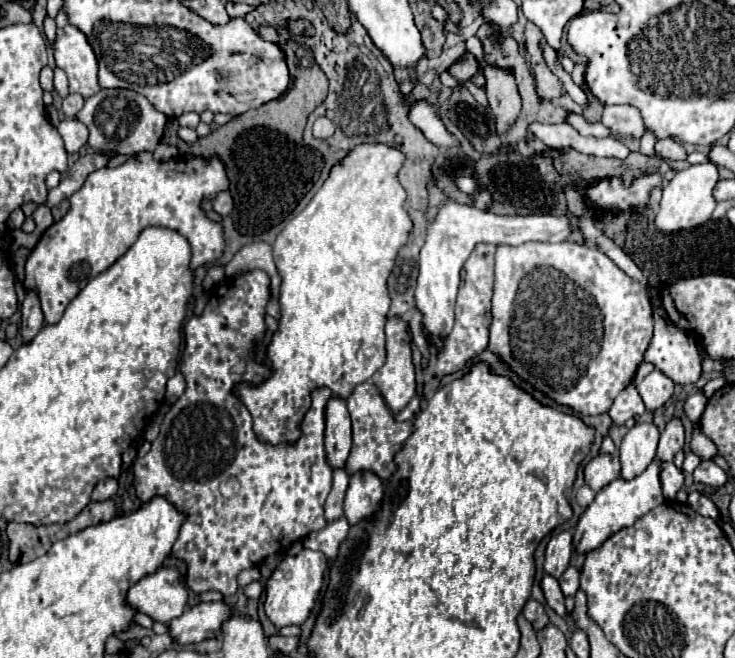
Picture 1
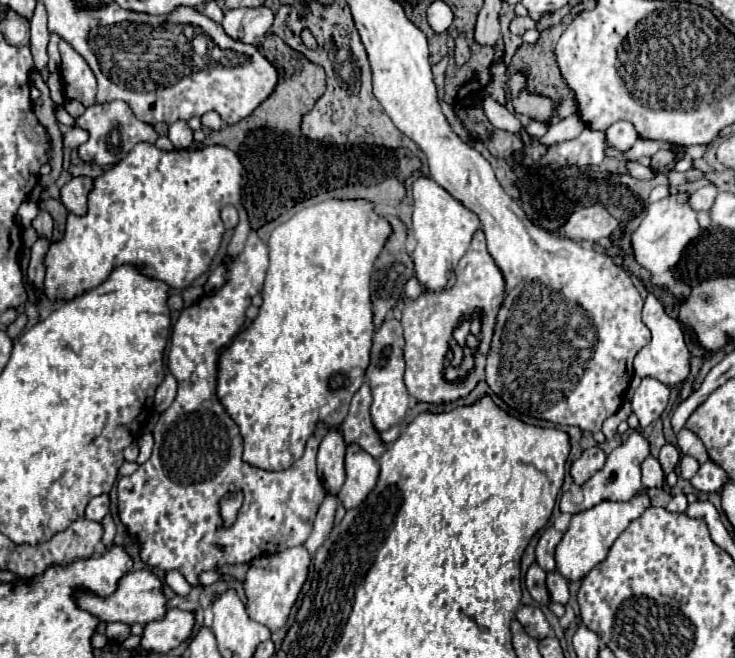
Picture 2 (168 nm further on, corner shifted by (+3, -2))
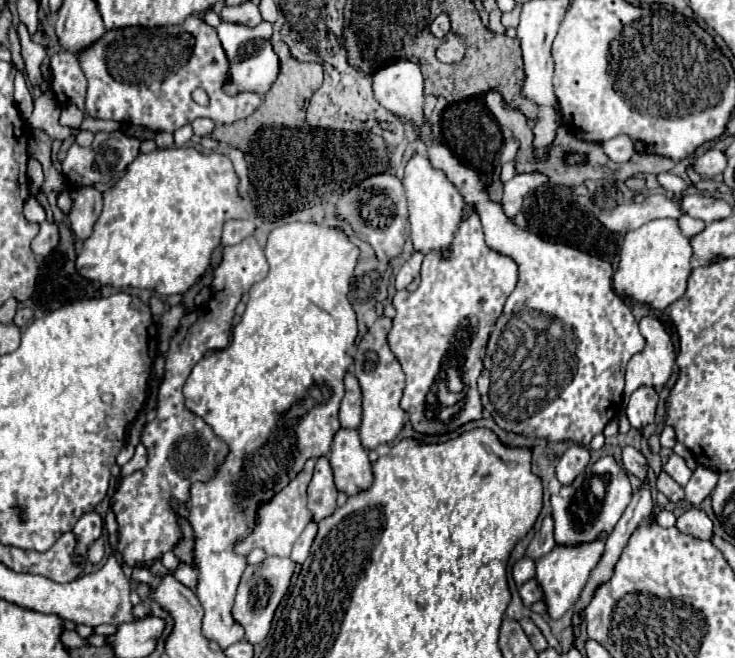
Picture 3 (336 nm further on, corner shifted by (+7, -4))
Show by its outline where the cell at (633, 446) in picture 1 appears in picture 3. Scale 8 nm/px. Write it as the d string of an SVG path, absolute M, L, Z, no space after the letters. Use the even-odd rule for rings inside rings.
M601 456L595 464L587 466L569 486L563 486L559 494L551 496L555 542L577 544L593 540L601 530L611 532L631 502L631 482L625 468L613 456Z

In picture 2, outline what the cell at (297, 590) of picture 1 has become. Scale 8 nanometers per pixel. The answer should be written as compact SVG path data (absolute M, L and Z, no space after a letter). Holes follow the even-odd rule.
M303 546L297 548L287 548L283 552L277 552L271 556L271 562L265 568L249 568L245 574L245 582L243 582L243 590L247 596L247 614L267 626L271 632L279 630L291 612L291 606L295 604L303 582L307 580L307 570L311 564L311 556L307 554L307 550Z

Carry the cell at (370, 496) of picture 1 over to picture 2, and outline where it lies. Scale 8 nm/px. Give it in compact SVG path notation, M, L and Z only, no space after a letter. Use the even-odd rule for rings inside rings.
M349 444L345 452L345 484L339 492L341 504L351 510L351 506L359 506L363 498L375 488L379 478L377 460L367 454L361 446Z

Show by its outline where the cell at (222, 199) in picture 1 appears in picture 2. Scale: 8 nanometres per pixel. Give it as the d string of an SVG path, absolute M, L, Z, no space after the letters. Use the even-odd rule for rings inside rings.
M225 206L225 208L221 210L221 220L225 222L225 228L227 228L227 230L235 228L235 226L237 226L237 222L239 222L237 208L235 208L235 206Z

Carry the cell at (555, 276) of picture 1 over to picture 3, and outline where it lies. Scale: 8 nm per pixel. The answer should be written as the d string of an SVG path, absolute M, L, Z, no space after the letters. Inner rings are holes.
M389 58L371 72L371 84L375 100L387 112L405 118L407 122L413 122L417 136L427 146L427 158L431 160L431 166L439 168L447 176L447 180L451 180L451 184L459 188L463 200L479 214L487 246L503 256L509 256L519 266L517 288L507 298L503 314L493 326L483 358L479 394L485 410L501 428L509 432L519 432L529 438L541 436L549 442L571 440L581 446L589 446L591 438L603 432L607 422L617 416L623 402L625 366L633 354L645 348L645 340L639 332L639 324L631 312L631 306L613 288L613 266L607 260L601 260L567 244L547 242L537 234L529 232L527 228L517 226L503 212L501 204L489 198L479 172L465 166L439 138L433 136L431 122L423 114L425 94L419 64L403 58Z

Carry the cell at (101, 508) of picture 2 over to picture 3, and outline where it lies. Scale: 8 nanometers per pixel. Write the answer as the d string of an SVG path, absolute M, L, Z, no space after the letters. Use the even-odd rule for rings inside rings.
M95 510L83 514L73 528L73 534L77 536L77 550L75 552L85 556L87 548L93 544L93 540L97 540L101 536L101 532L103 532L101 516Z

